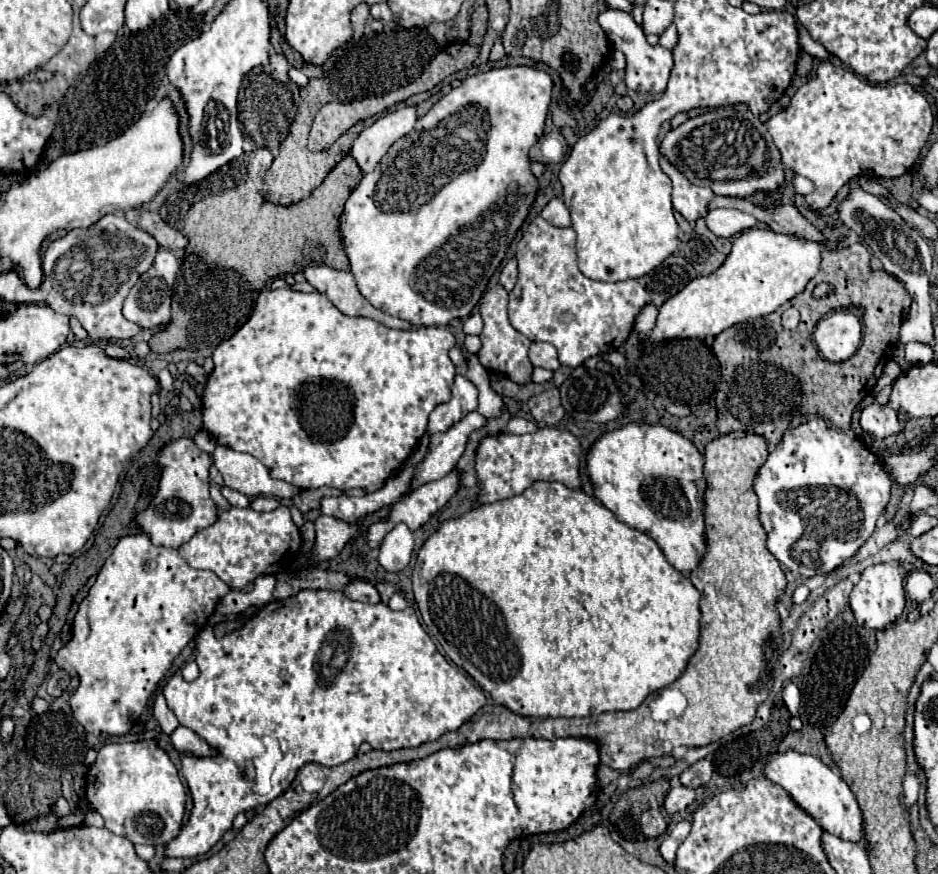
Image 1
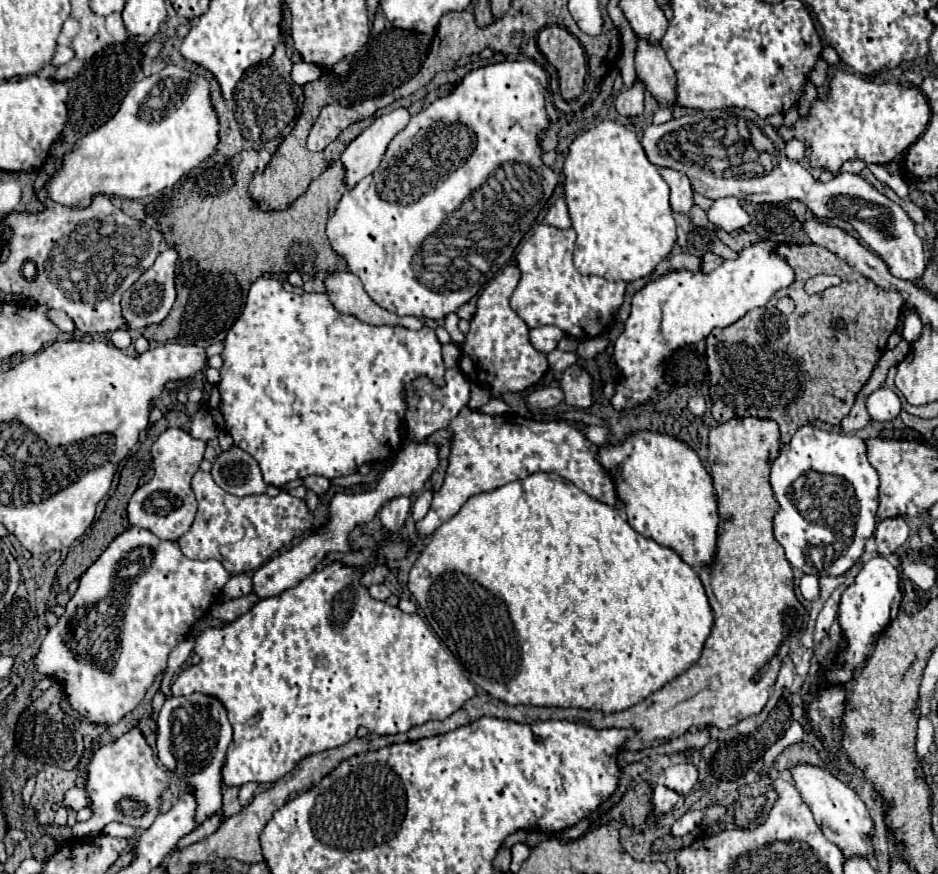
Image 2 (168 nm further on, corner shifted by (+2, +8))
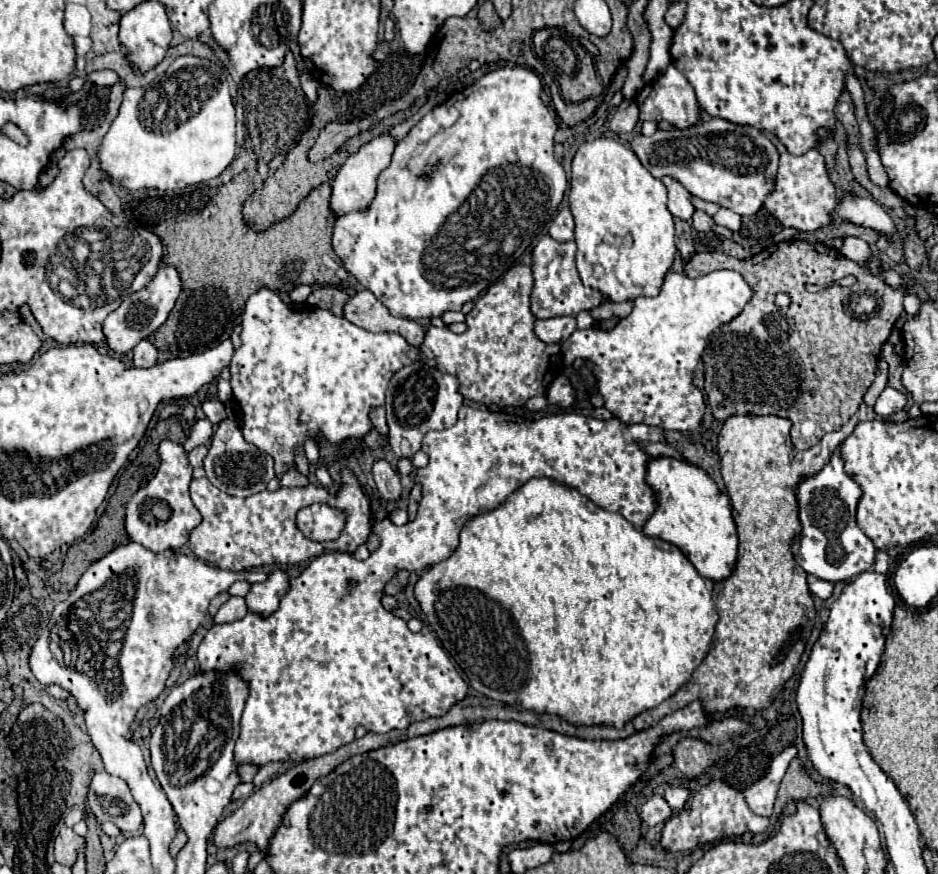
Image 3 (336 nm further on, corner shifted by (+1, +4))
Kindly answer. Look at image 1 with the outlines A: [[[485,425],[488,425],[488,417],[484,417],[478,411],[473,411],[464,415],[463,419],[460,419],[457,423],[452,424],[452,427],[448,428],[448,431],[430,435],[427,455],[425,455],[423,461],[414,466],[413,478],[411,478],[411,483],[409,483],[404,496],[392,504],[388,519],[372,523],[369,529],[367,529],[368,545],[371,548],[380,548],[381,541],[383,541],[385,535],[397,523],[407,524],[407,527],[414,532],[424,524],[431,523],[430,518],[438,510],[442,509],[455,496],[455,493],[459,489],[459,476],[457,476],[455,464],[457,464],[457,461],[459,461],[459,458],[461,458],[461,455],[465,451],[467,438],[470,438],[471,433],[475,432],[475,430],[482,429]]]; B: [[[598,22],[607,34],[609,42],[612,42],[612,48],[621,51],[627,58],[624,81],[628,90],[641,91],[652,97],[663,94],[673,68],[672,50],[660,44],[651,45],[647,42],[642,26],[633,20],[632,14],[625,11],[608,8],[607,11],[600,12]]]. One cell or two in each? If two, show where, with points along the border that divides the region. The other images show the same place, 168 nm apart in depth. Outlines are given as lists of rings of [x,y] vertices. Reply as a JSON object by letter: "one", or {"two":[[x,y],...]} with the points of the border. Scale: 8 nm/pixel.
{"A":{"two":[[454,468],[440,478],[424,482],[404,496]]},"B":"one"}

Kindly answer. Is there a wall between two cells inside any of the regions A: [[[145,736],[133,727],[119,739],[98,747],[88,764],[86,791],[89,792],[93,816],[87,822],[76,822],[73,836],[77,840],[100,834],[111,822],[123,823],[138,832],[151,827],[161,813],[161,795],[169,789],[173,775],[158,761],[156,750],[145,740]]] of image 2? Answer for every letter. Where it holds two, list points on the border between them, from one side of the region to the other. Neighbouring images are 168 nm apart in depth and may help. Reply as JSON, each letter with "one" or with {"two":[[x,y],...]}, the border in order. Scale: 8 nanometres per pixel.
{"A":"one"}

